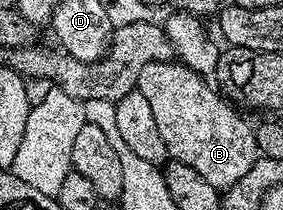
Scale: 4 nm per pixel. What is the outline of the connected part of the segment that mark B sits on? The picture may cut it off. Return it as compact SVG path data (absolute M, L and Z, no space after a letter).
M179 60L151 62L138 72L136 89L146 96L154 112L158 136L162 136L171 161L194 168L202 180L221 192L250 172L258 157L253 123L248 123L205 75L196 74Z

